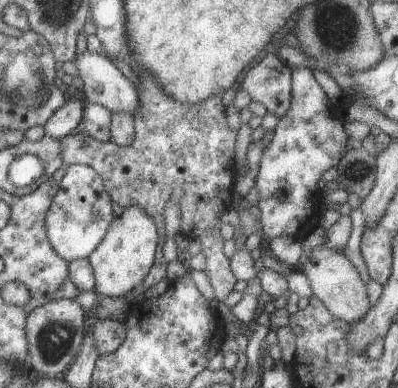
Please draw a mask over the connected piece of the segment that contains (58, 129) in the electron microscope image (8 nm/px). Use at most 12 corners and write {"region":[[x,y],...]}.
{"region":[[68,97],[45,123],[45,133],[57,140],[83,120],[85,101]]}

